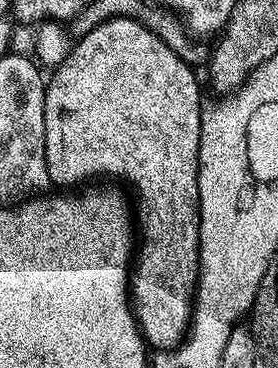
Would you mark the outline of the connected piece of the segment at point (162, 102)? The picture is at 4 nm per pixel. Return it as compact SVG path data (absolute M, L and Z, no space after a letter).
M113 17L76 38L68 59L52 72L45 86L45 158L50 182L54 186L77 185L88 177L122 177L137 196L135 225L140 241L131 269L131 304L146 346L157 351L176 349L188 337L201 266L199 139L203 104L193 69L140 19Z

